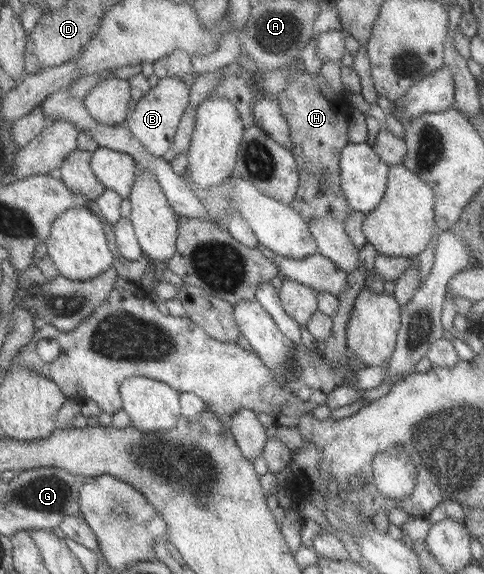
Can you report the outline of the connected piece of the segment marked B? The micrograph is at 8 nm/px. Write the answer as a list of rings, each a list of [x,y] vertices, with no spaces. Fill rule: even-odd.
[[[163,77],[157,81],[155,86],[147,90],[147,93],[137,101],[134,107],[129,109],[124,119],[125,125],[149,154],[161,158],[171,147],[181,114],[189,104],[189,91],[186,81],[178,77]]]

